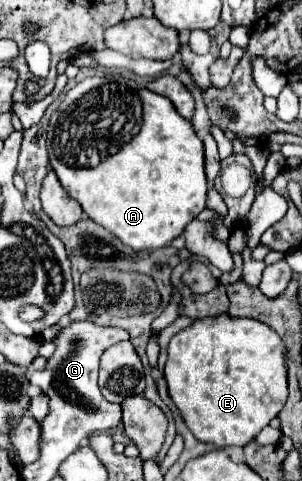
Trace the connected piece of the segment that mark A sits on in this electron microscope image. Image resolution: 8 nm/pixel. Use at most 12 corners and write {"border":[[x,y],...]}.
{"border":[[85,78],[47,128],[65,192],[133,250],[205,208],[165,96]]}

